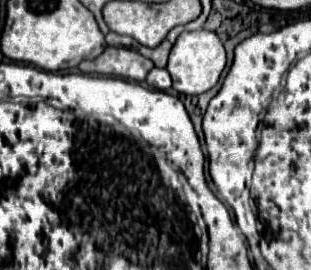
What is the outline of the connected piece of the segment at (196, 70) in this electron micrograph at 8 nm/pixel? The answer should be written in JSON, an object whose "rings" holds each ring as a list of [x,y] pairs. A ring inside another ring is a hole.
{"rings":[[[208,30],[182,32],[172,46],[166,70],[172,76],[172,88],[180,94],[202,94],[210,90],[218,80],[226,66],[226,52],[220,38]]]}

